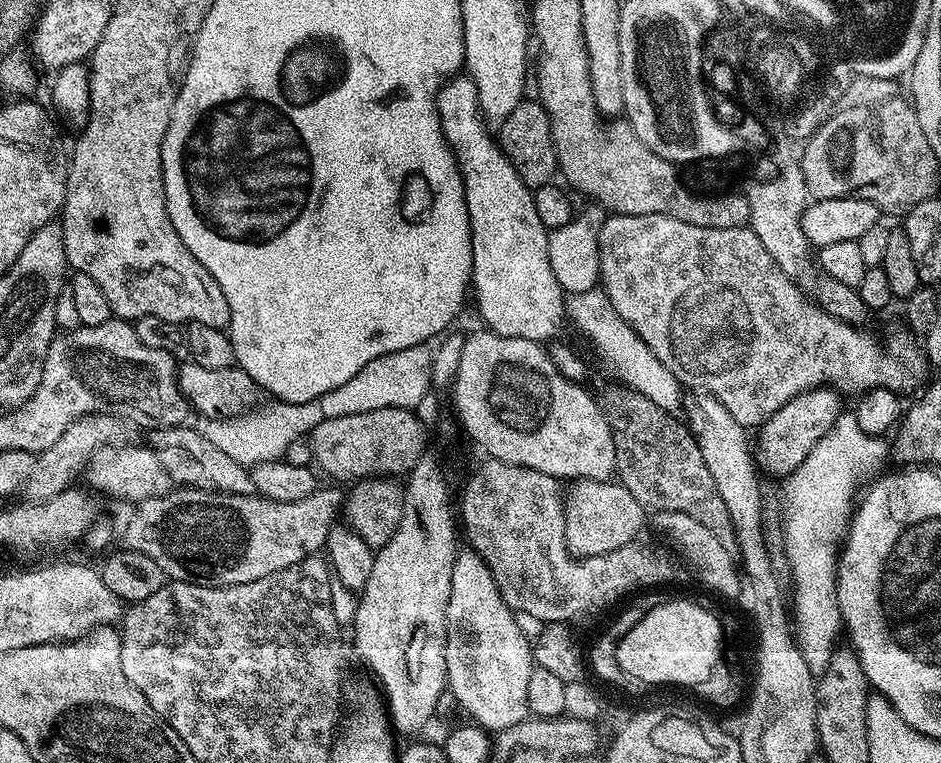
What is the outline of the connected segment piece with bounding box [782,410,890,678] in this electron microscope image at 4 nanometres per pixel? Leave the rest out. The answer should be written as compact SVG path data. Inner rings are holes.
M844 410L810 450L805 461L783 483L782 540L794 582L794 634L806 666L817 678L823 677L832 666L836 640L843 629L837 598L837 566L855 512L858 478L866 482L878 476L889 458L889 441L885 437L866 434L858 425L855 411Z

